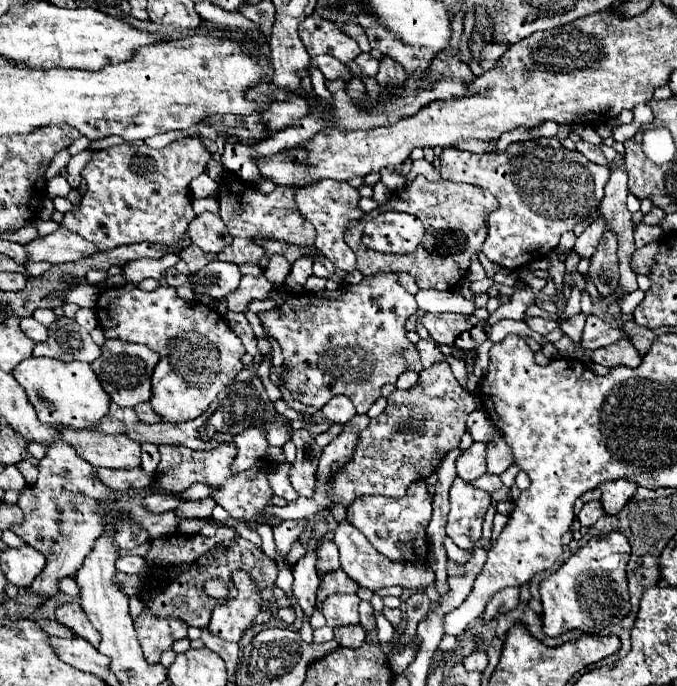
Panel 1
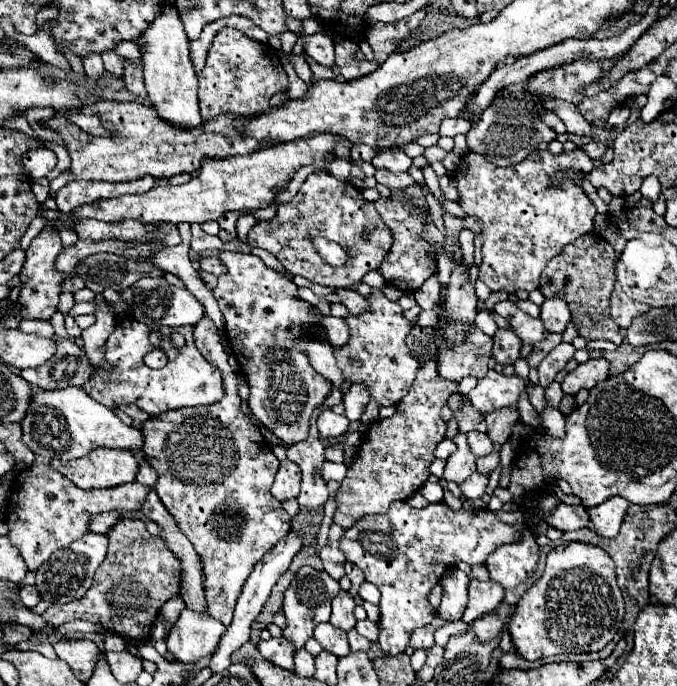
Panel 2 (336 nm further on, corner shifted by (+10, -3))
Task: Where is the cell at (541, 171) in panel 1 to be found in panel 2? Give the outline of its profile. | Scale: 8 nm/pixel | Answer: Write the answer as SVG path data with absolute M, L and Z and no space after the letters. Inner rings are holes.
M579 148L561 154L535 150L523 162L509 168L497 168L481 154L467 152L453 180L459 190L457 204L465 214L481 220L483 262L479 266L479 280L493 292L503 288L509 292L519 288L531 292L539 288L539 276L547 262L563 246L593 232L597 210L581 188L583 178L591 170L591 158Z

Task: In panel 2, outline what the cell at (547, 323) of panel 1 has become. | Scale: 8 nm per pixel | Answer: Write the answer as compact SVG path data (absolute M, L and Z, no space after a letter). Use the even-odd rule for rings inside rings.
M499 328L497 334L493 336L493 340L495 340L495 344L493 344L493 358L499 364L513 364L519 358L523 342L521 342L521 338L513 330Z

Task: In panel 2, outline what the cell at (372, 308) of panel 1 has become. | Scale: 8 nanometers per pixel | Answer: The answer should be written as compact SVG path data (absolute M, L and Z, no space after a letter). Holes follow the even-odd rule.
M373 288L365 300L369 302L369 310L357 316L349 314L345 318L349 326L349 342L345 346L333 348L335 360L345 382L365 384L371 400L375 400L379 406L395 406L409 392L419 368L419 362L409 354L407 348L407 336L413 328L413 322L403 316L403 310L397 302L391 302L383 294L383 288Z

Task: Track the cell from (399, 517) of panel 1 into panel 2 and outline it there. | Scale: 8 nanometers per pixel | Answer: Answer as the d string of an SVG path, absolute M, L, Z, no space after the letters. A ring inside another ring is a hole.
M395 500L389 512L367 514L347 528L339 546L345 558L363 570L365 580L379 588L381 620L377 642L387 656L397 656L407 650L413 630L429 626L435 618L437 612L427 596L449 566L457 560L483 564L497 546L517 538L515 526L503 524L491 510L453 512L445 502L417 510L405 500Z

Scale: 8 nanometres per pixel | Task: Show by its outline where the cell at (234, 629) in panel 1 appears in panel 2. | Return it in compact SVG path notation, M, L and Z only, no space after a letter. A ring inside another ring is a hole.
M203 318L195 324L195 344L201 354L221 370L223 378L223 398L221 402L197 408L177 408L165 412L157 418L151 418L143 424L143 452L147 462L157 470L159 480L155 490L175 518L179 530L191 540L195 552L203 560L203 576L205 576L205 598L207 612L223 622L231 624L235 602L241 594L241 588L251 574L253 566L291 530L291 516L283 510L283 506L269 494L273 478L279 468L279 460L271 450L271 444L263 438L259 428L241 412L239 394L237 394L237 374L227 364L227 354L221 344L221 336L217 326Z

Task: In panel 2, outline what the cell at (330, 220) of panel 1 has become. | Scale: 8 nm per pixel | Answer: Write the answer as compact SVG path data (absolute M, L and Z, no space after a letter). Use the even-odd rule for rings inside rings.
M313 172L303 182L301 190L291 202L279 204L275 218L269 222L259 222L251 228L247 236L247 244L251 248L263 248L277 256L277 260L295 276L301 274L307 280L331 286L331 288L351 288L361 282L361 278L369 270L377 270L385 254L389 252L393 238L391 232L381 219L373 202L365 202L361 192L351 182L341 182L331 174ZM365 233L369 238L365 240ZM312 237L322 237L337 242L351 256L343 266L333 268L321 260L318 252L311 244Z

